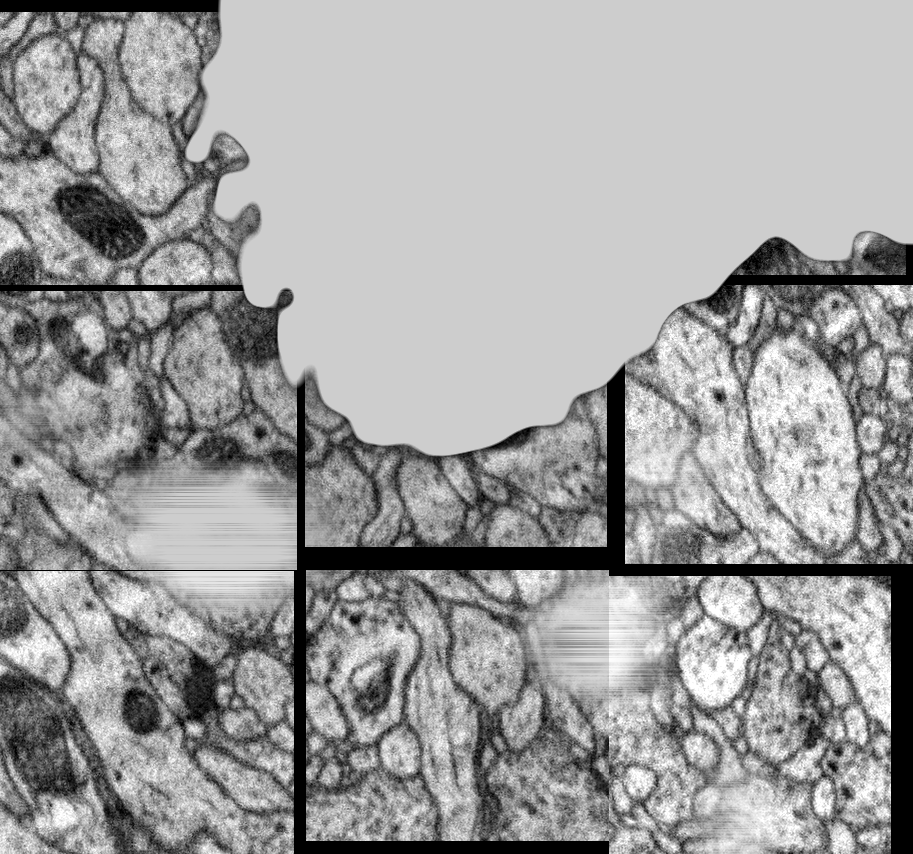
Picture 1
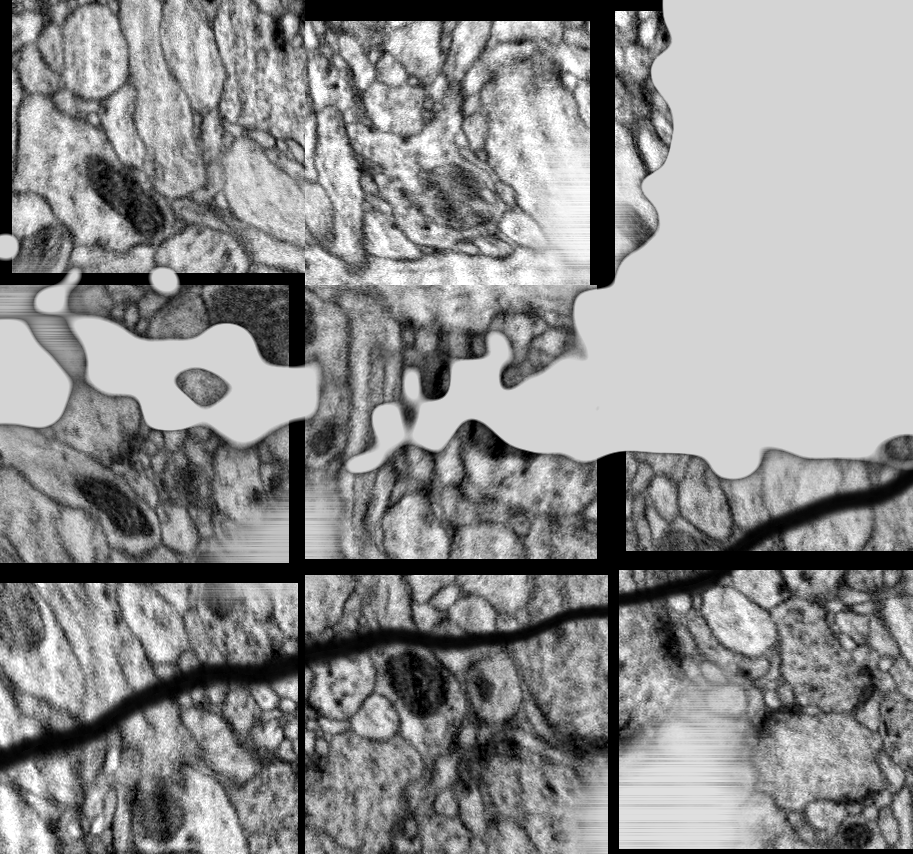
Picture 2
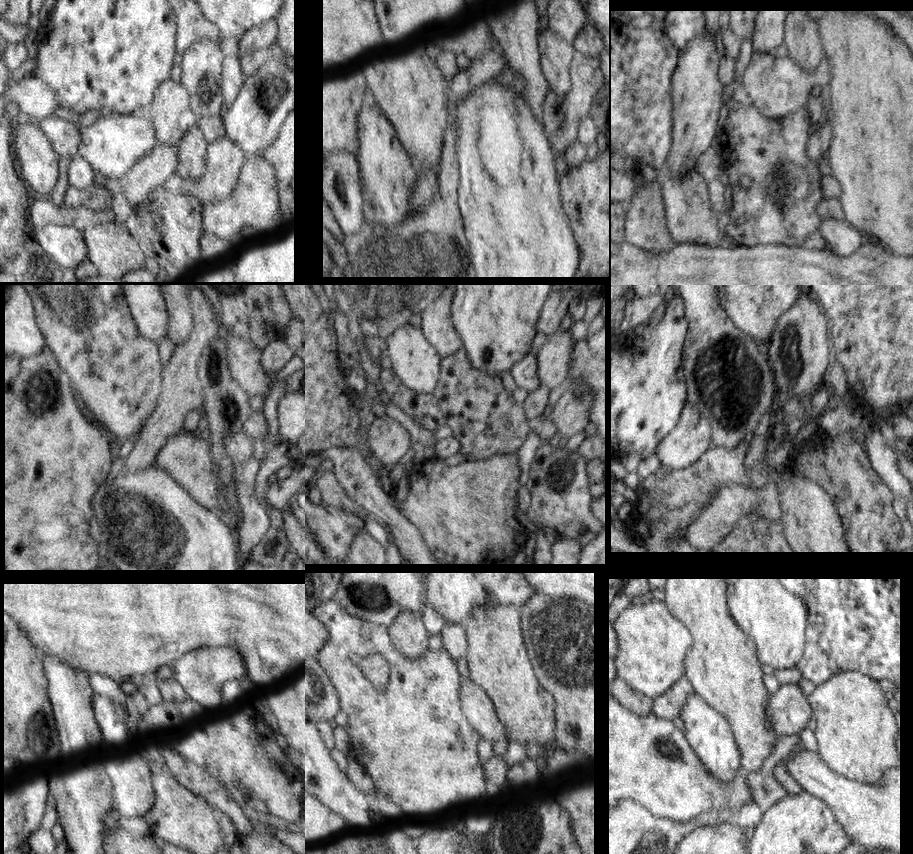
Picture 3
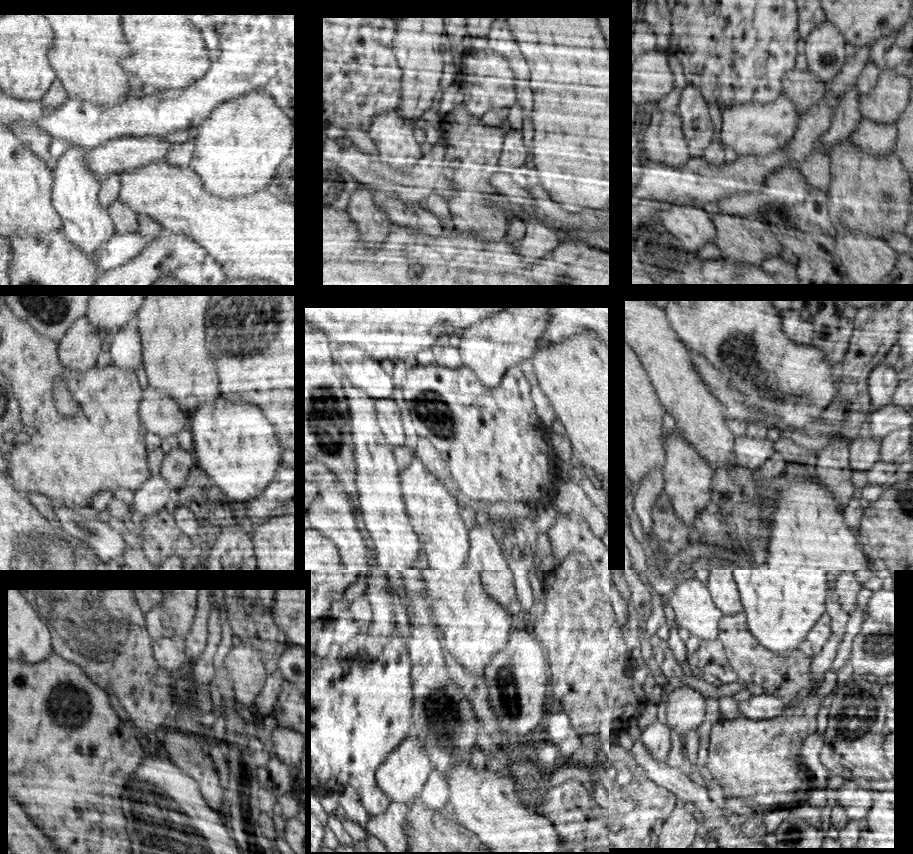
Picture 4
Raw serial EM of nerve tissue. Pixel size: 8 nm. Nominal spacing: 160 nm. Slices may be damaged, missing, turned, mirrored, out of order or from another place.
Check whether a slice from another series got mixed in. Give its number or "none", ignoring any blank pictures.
none

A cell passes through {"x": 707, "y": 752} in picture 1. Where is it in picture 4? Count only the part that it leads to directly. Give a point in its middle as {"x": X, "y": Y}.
{"x": 685, "y": 708}

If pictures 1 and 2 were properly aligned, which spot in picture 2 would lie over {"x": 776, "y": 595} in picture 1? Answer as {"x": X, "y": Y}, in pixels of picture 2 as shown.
{"x": 803, "y": 580}

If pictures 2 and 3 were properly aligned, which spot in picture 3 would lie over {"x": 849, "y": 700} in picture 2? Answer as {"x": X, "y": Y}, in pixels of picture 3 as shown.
{"x": 501, "y": 457}

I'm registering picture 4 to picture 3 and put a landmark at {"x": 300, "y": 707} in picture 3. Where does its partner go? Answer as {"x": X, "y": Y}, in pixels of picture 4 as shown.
{"x": 596, "y": 433}

